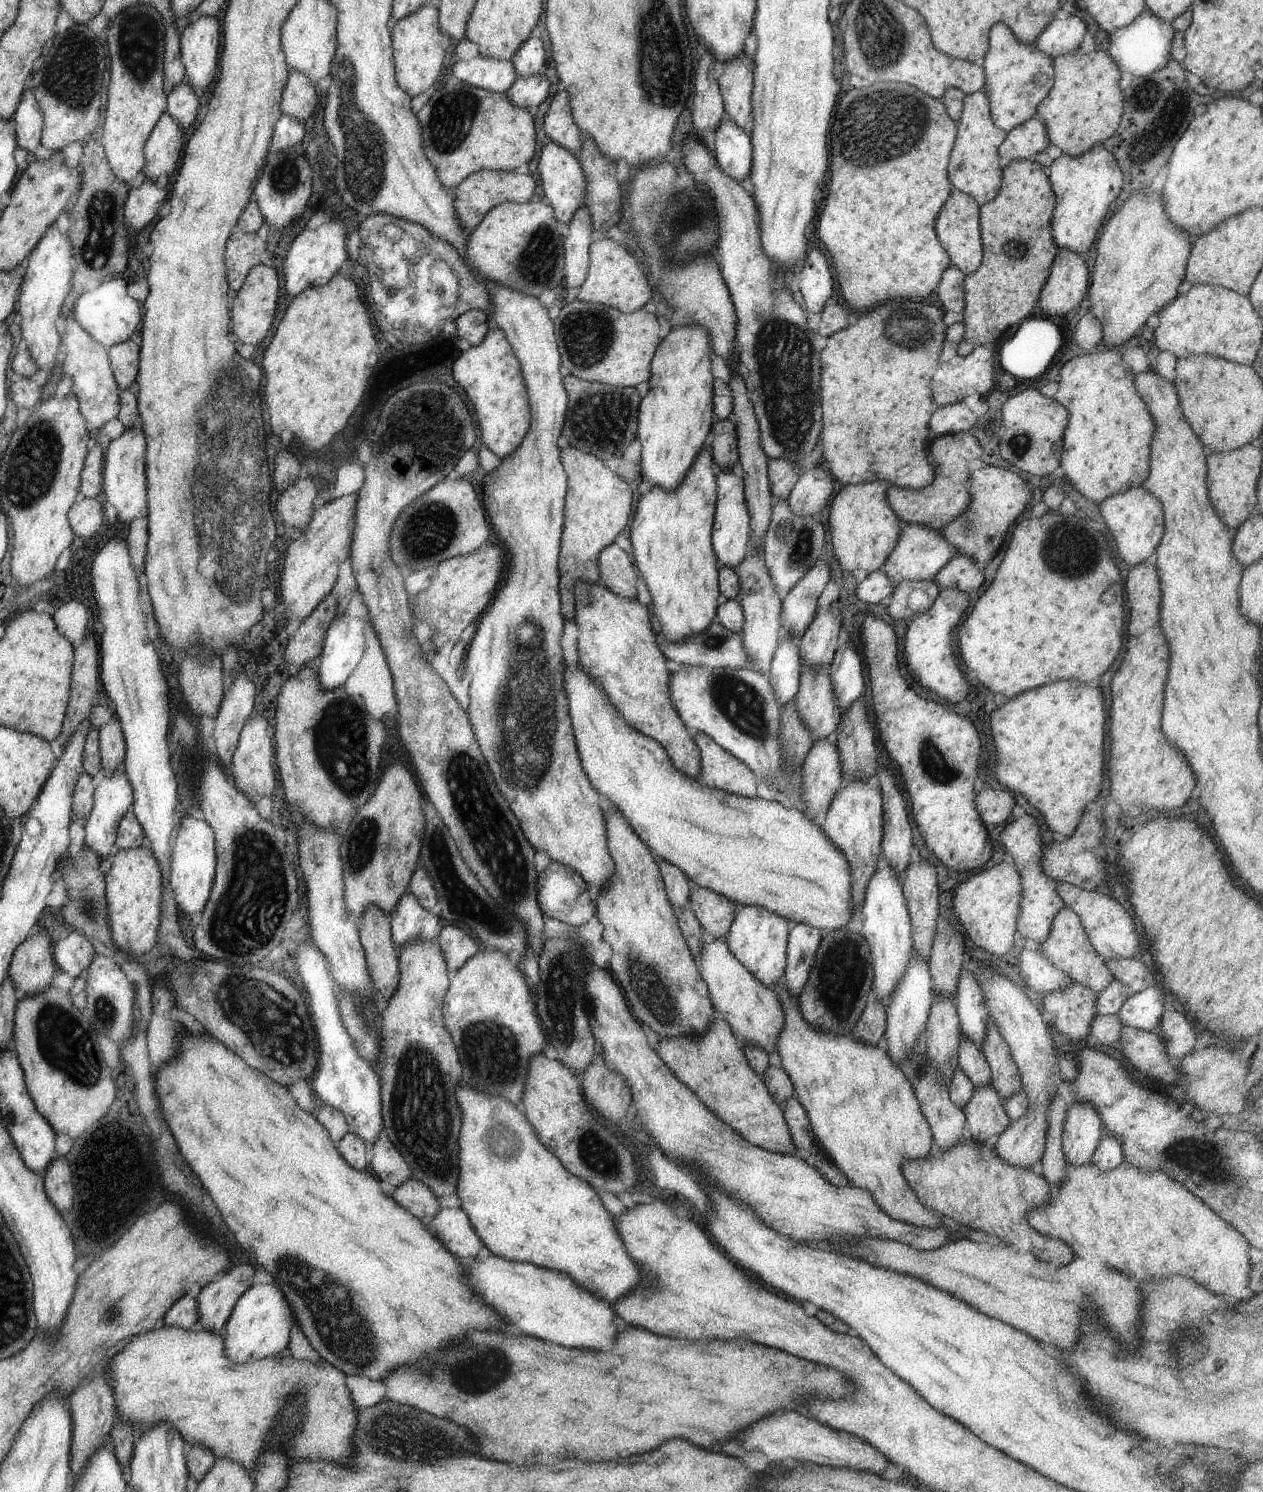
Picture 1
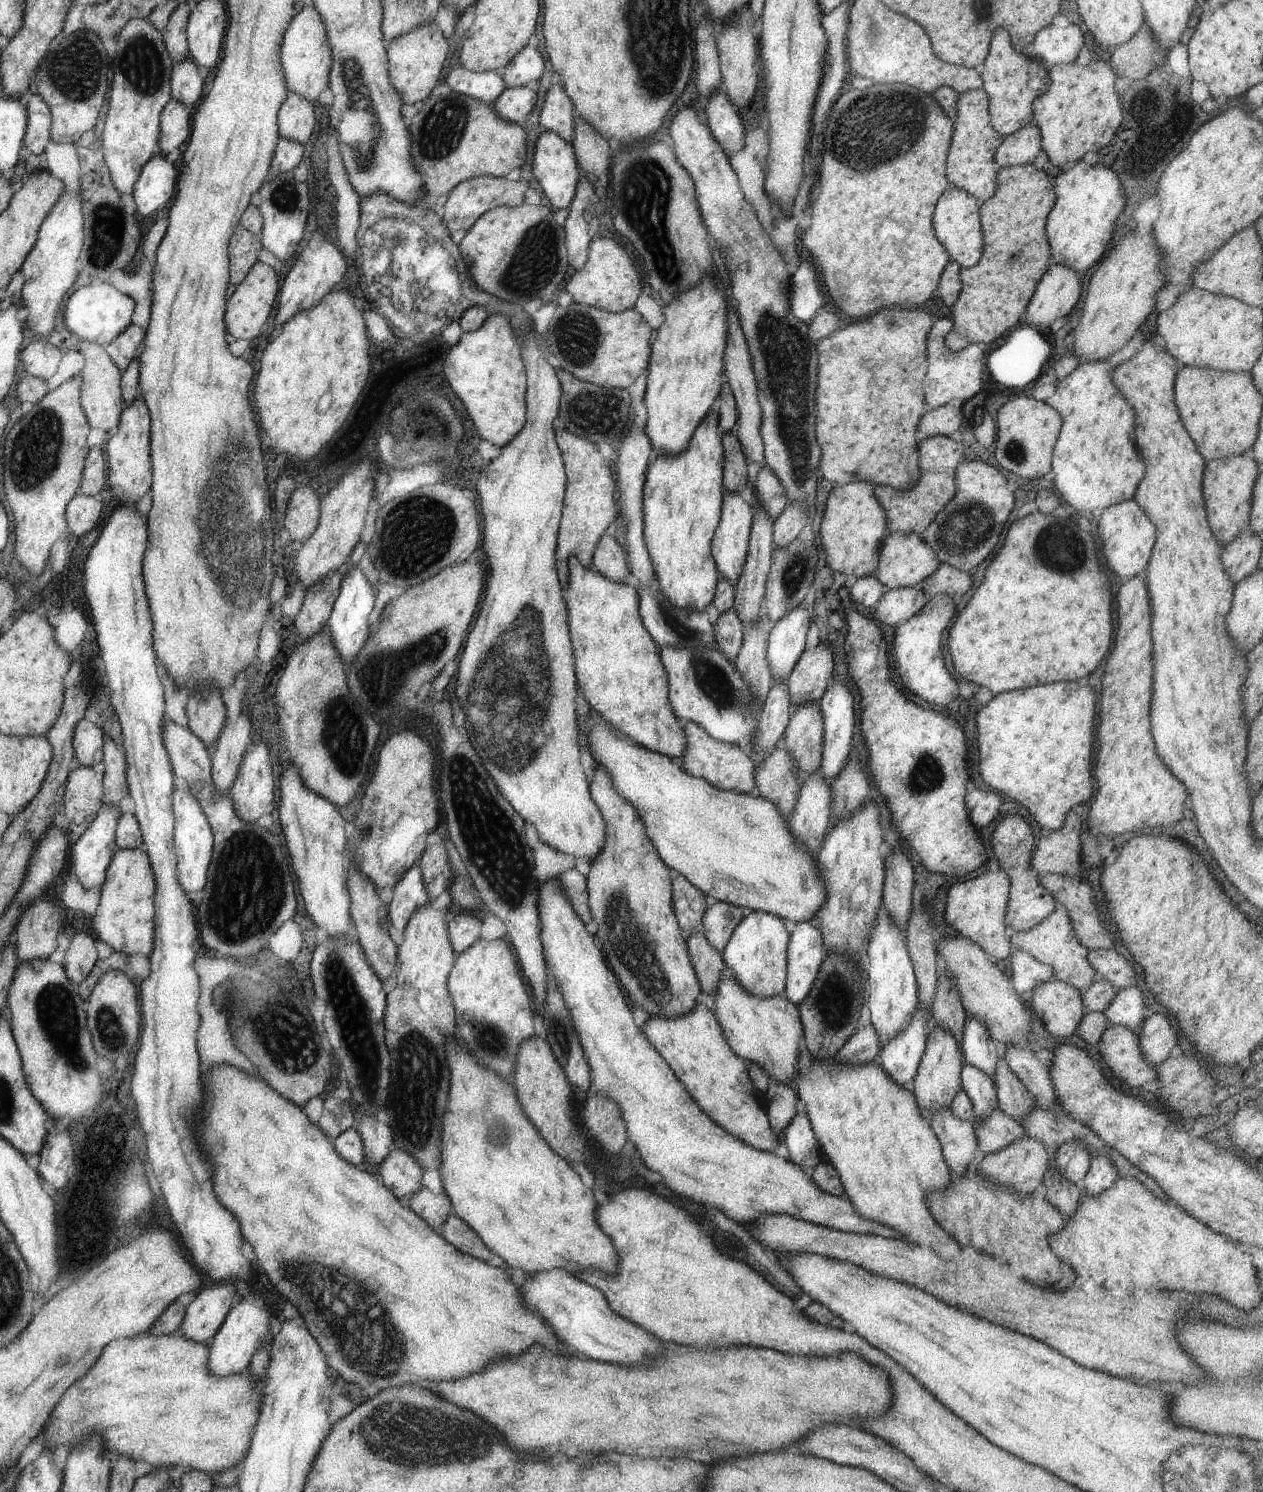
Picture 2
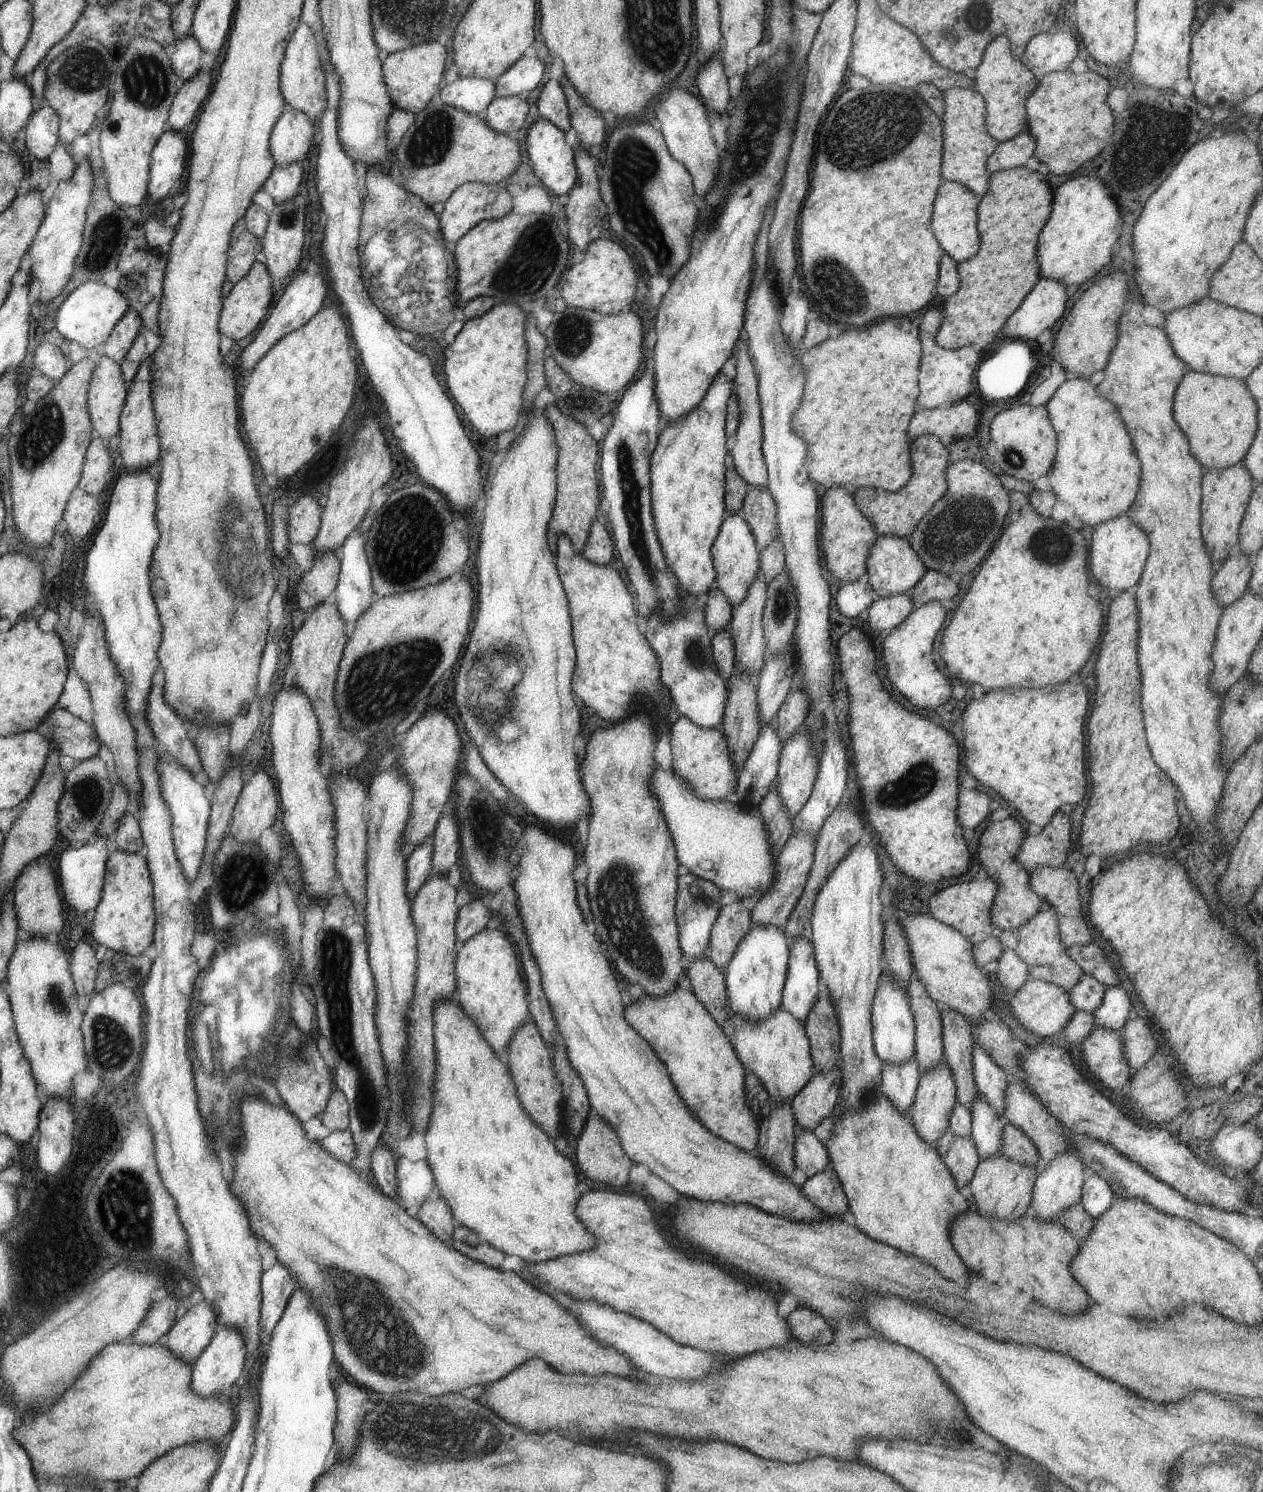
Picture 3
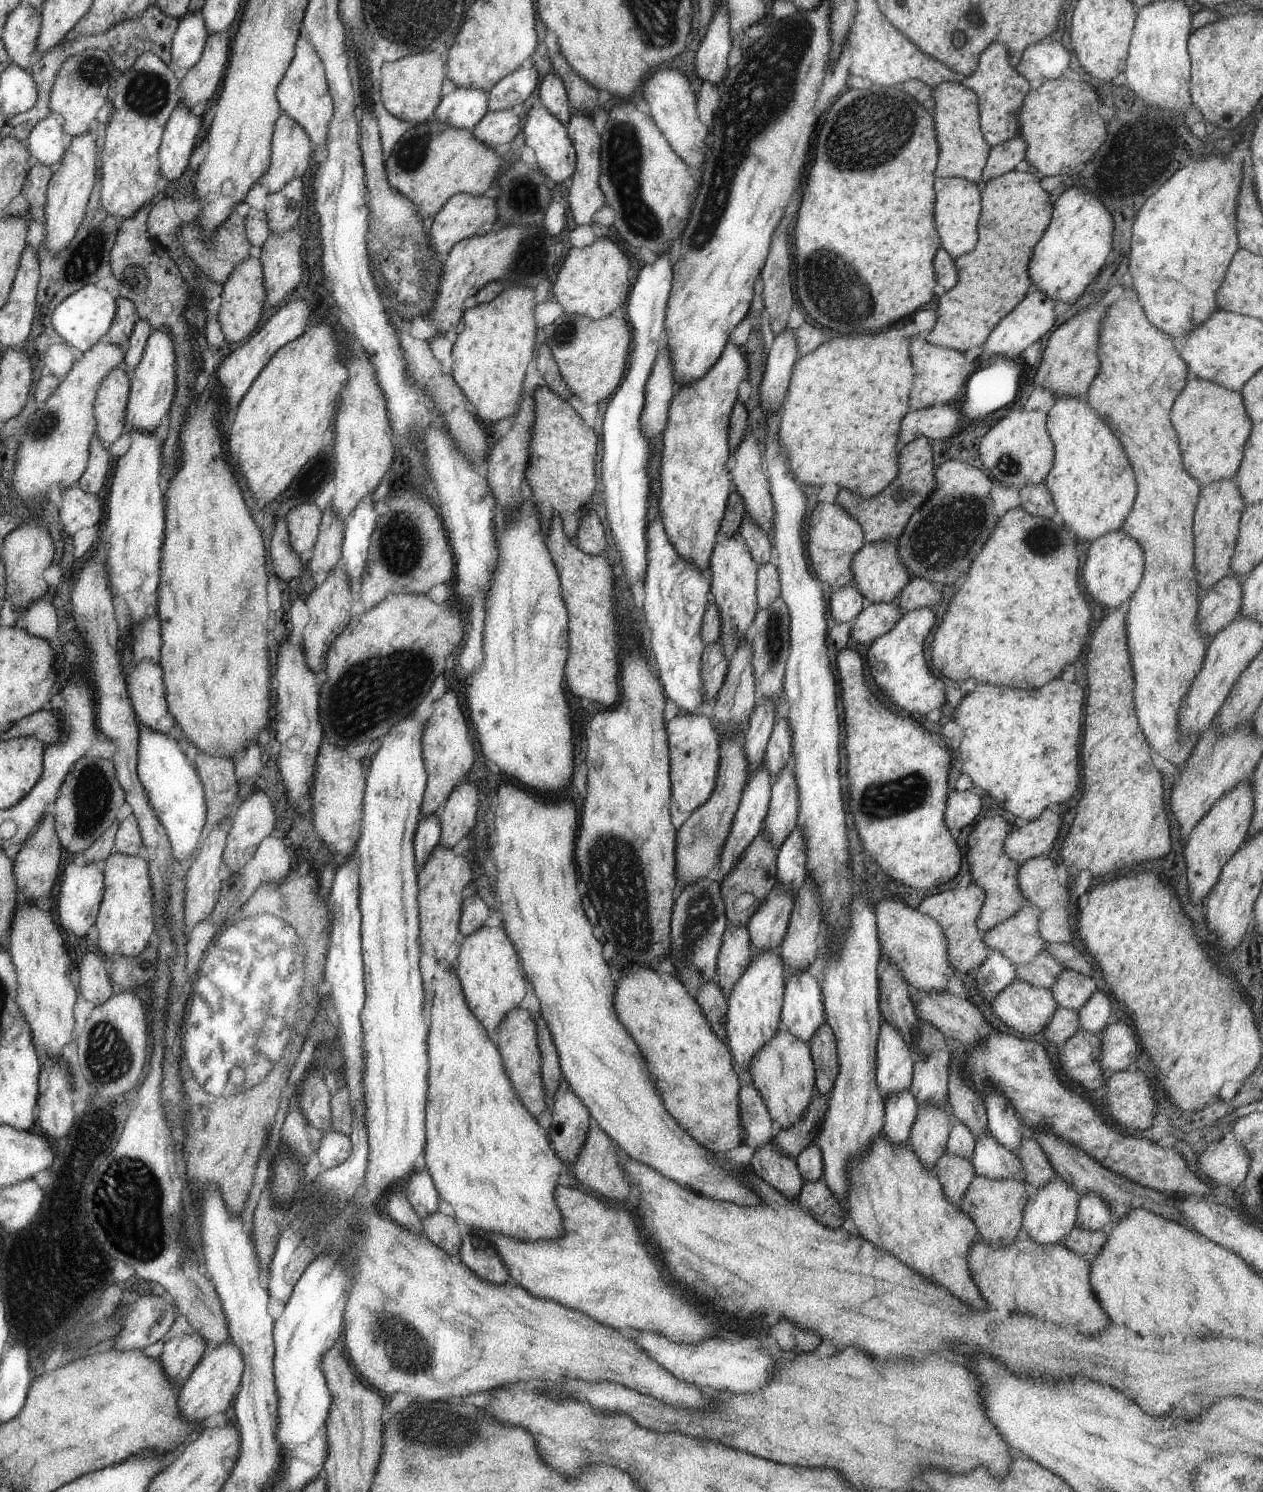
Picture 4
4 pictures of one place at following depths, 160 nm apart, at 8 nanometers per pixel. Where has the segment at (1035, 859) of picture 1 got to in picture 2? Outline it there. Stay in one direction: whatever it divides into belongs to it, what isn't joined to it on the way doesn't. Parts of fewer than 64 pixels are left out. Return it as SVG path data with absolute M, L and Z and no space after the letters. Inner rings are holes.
M970 789L966 794L966 808L972 824L981 830L999 815L1000 808L1006 804L1006 799L1000 793L992 790ZM1017 813L1008 814L998 822L990 838L992 852L1000 863L1000 869L1010 878L1010 896L1006 910L1006 924L1017 932L1028 931L1042 924L1042 920L1050 917L1058 907L1057 900L1039 884L1040 876L1031 868L1032 852L1036 848L1032 828Z

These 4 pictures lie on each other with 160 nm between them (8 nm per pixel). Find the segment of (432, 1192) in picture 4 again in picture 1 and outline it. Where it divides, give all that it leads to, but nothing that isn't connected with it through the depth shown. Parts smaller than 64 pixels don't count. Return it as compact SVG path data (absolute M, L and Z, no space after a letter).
M384 1133L373 1144L372 1154L374 1156L370 1160L370 1168L376 1176L381 1177L383 1183L388 1182L393 1189L413 1178L413 1168Z

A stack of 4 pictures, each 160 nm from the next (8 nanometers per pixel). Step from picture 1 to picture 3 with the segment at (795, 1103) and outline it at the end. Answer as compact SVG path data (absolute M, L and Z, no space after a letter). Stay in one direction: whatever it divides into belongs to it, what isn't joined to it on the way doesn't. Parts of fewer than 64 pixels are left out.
M799 1130L794 1148L795 1171L790 1180L796 1186L801 1187L808 1177L821 1173L830 1167L826 1147L812 1131Z

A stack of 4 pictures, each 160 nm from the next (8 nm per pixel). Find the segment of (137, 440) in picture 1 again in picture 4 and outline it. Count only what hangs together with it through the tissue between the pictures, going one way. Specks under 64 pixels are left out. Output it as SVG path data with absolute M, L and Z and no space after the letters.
M166 327L153 329L152 334L150 334L147 340L142 358L133 369L129 408L126 411L125 419L130 421L132 429L154 433L156 428L162 424L164 416L169 414L177 392L177 359L176 352L174 351L173 335L169 329Z

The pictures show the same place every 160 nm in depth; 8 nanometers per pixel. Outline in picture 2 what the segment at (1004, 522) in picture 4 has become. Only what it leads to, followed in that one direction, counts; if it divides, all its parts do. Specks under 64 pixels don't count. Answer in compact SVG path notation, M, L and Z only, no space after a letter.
M1036 512L1030 513L1028 516L1014 520L1006 532L1006 538L1002 542L1002 548L998 550L998 554L994 556L994 560L986 568L984 580L965 608L956 616L956 620L952 622L950 630L948 630L948 652L952 658L952 666L956 672L970 682L974 682L977 686L986 686L988 690L992 690L994 694L1000 692L1010 692L1010 690L1018 690L1018 688L1030 688L1038 684L1050 684L1050 682L1058 682L1058 680L1078 680L1089 676L1092 670L1100 664L1100 660L1108 654L1110 646L1112 646L1112 600L1110 600L1110 588L1108 588L1108 576L1100 566L1100 558L1098 558L1098 550L1096 550L1096 540L1092 534L1082 532L1074 520L1064 520L1064 518L1054 518L1054 515L1047 515Z

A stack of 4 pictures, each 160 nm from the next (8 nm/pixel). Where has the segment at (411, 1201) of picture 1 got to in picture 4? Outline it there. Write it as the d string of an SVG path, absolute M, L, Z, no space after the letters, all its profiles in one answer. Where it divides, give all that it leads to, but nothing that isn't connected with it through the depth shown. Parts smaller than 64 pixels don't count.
M436 1211L421 1221L424 1235L442 1248L452 1260L460 1262L463 1232L459 1230L457 1220Z

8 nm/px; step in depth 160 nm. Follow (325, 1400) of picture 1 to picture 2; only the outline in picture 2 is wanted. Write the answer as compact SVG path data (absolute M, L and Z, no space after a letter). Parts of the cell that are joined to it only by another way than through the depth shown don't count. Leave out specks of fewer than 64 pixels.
M175 1302L166 1308L165 1314L149 1330L150 1333L110 1343L94 1367L65 1393L50 1416L44 1428L45 1448L52 1451L58 1446L76 1448L82 1440L86 1440L86 1436L100 1434L108 1450L116 1457L118 1454L128 1456L134 1462L152 1464L152 1467L182 1465L186 1470L218 1474L223 1469L230 1470L242 1464L249 1454L253 1432L261 1418L262 1384L245 1371L214 1376L209 1368L209 1344L200 1344L178 1333L185 1316L186 1306Z

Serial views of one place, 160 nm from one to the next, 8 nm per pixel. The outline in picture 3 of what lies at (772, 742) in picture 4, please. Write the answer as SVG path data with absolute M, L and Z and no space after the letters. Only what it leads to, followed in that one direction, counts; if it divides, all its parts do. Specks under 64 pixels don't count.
M790 689L786 700L771 722L773 727L777 729L782 744L786 739L794 736L794 733L804 726L804 722L806 722L806 717L808 716L809 706L810 701L804 691L801 689Z

